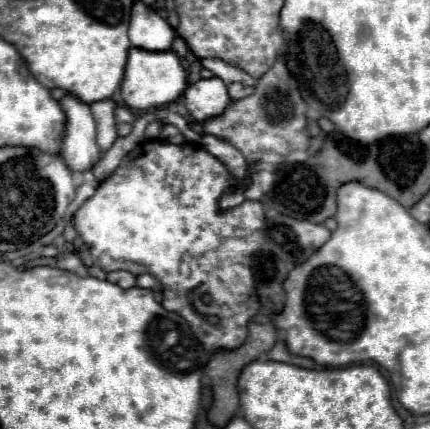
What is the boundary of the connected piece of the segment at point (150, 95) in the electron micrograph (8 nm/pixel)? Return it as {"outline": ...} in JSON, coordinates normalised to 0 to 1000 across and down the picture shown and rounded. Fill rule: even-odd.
{"outline":[[[307,112],[298,145],[293,145],[293,172],[284,191],[284,233],[312,252],[312,256],[344,256],[363,247],[391,247],[419,228],[419,219],[437,205],[433,163],[419,149],[419,135],[391,117],[391,121],[344,121],[326,112]]]}

